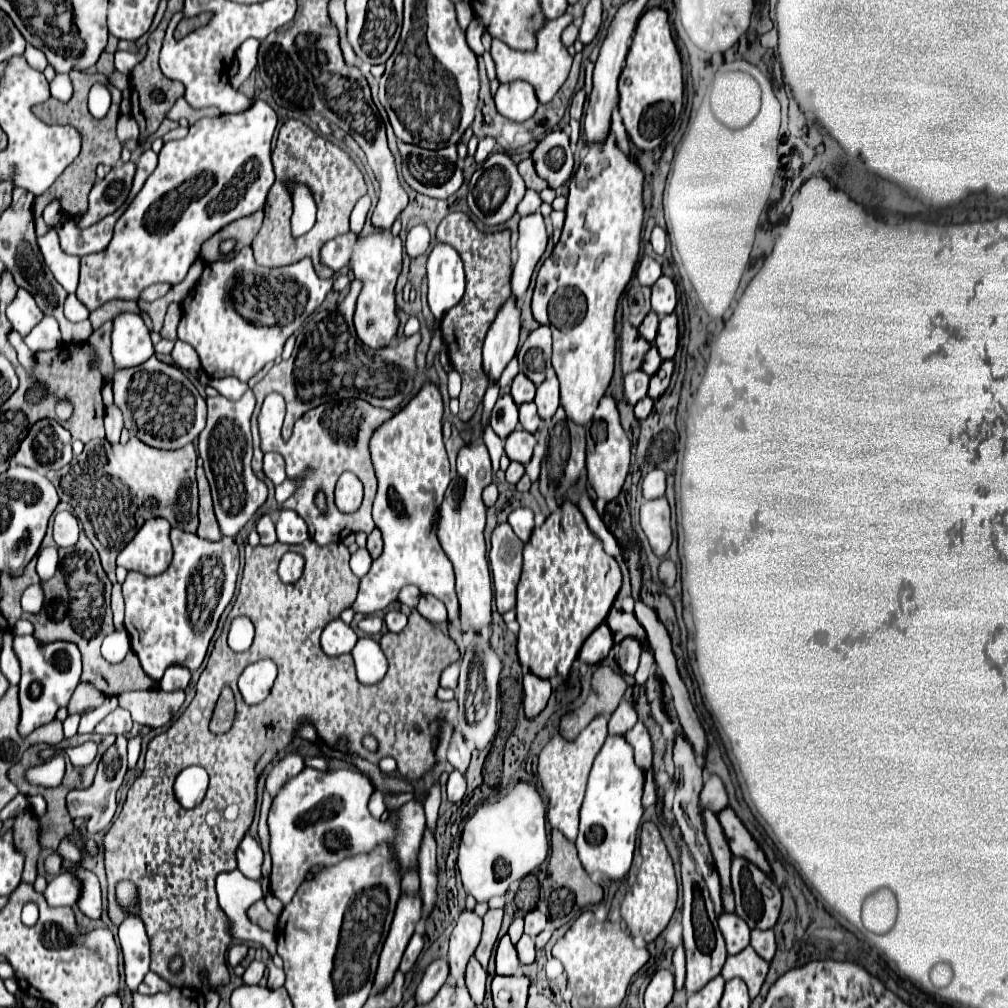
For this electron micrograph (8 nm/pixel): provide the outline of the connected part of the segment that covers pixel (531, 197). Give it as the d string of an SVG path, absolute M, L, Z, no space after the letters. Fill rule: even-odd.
M527 190L527 194L525 194L525 198L519 202L519 206L517 206L517 212L521 214L521 216L527 216L527 214L533 214L533 212L537 212L539 210L539 206L543 204L543 200L541 200L541 196L539 196L539 192L535 192L535 190Z

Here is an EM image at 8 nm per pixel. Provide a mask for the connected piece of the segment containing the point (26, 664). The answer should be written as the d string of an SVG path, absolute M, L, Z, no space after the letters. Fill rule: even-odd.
M15 636L13 650L21 662L21 682L19 682L19 700L21 700L21 722L19 732L25 736L35 728L51 722L55 712L61 706L67 706L73 690L81 678L81 652L73 642L49 642L41 644L33 636ZM39 684L41 692L29 692L31 686Z

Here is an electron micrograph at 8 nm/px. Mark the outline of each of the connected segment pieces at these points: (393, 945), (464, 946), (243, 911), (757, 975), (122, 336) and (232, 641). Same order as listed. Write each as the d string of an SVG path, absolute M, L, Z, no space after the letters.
M407 896L399 898L391 930L387 934L385 946L379 956L379 966L377 966L371 994L381 994L387 990L387 986L391 986L393 976L399 970L405 946L407 946L409 938L413 936L415 924L421 920L421 914L423 914L423 910L421 910L419 896L417 898L407 898Z
M463 912L449 942L449 978L463 978L469 958L475 954L481 936L481 918L475 912Z
M239 870L223 872L217 876L217 894L219 894L219 906L223 908L229 920L231 938L245 940L245 942L257 942L273 956L275 934L251 924L247 918L248 908L253 902L263 898L261 880L251 880L243 876Z
M747 946L743 952L727 958L721 974L725 980L741 978L749 988L749 996L755 998L761 990L767 970L769 970L769 962L765 962L751 946Z
M119 314L113 318L111 334L111 354L115 368L131 368L153 356L153 344L149 338L149 328L139 314Z
M239 616L233 620L231 624L231 630L229 630L229 646L235 650L235 652L243 652L251 646L253 642L253 624L249 618L245 616Z

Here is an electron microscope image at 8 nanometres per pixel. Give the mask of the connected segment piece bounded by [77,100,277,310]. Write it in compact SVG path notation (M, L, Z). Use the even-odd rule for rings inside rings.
M257 100L251 108L239 114L201 118L189 128L189 134L183 140L167 142L159 152L157 170L147 178L143 190L135 196L135 200L117 220L111 244L103 252L81 258L77 298L89 310L95 310L101 304L115 298L139 300L143 284L145 286L153 286L159 282L179 284L185 278L189 266L199 258L201 245L207 238L211 238L229 222L251 216L265 208L267 194L275 182L271 162L271 138L275 128L277 128L275 110L267 102Z

